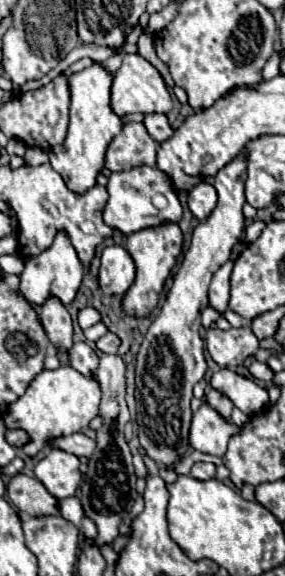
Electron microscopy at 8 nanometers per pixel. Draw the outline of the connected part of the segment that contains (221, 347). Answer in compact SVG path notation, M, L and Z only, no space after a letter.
M231 327L227 331L223 329L209 329L205 339L207 351L211 359L219 367L233 369L243 363L243 359L259 349L259 341L251 327Z

